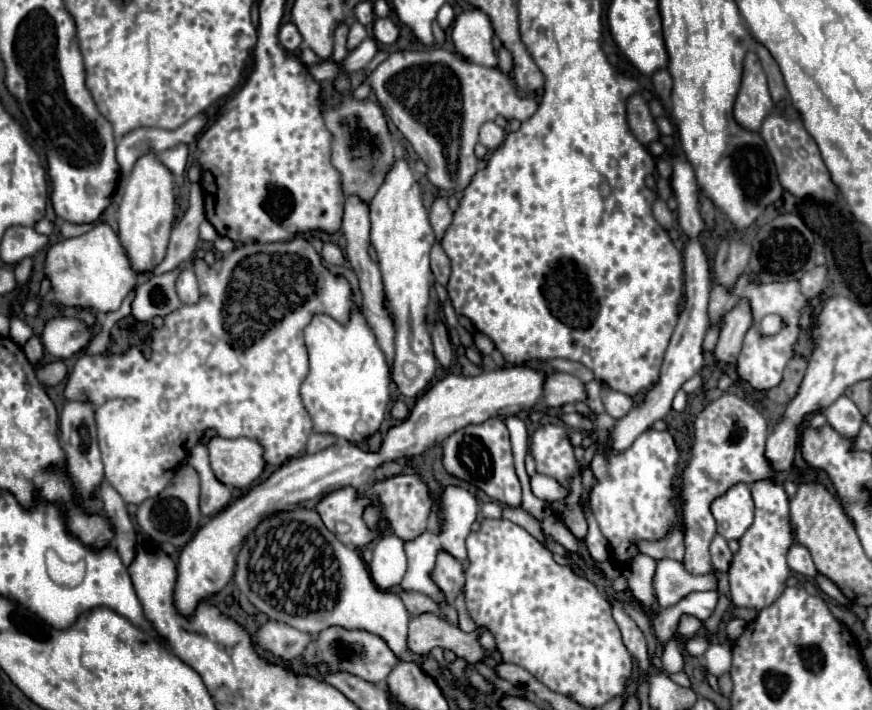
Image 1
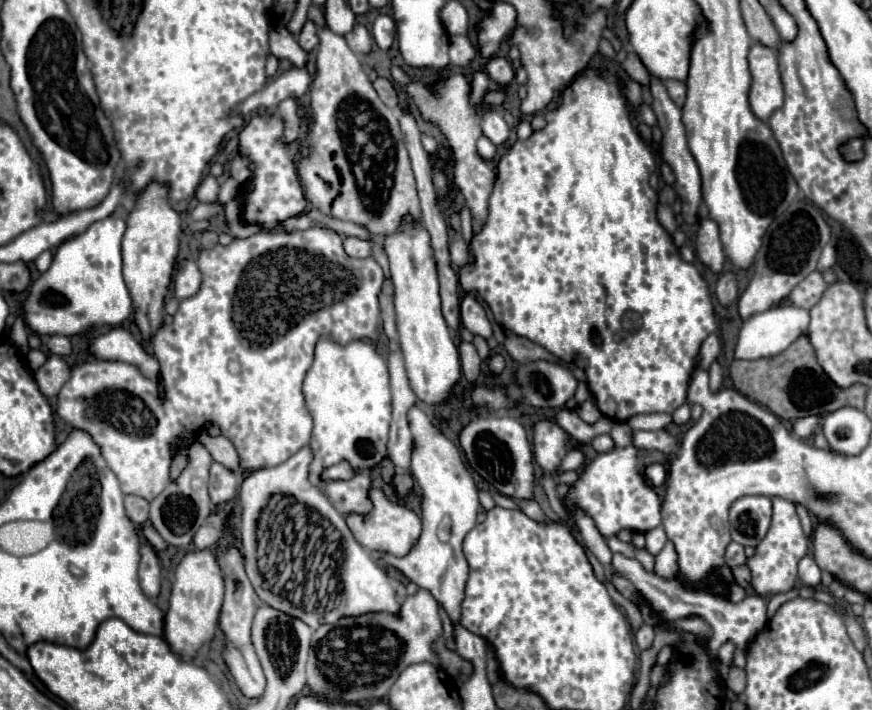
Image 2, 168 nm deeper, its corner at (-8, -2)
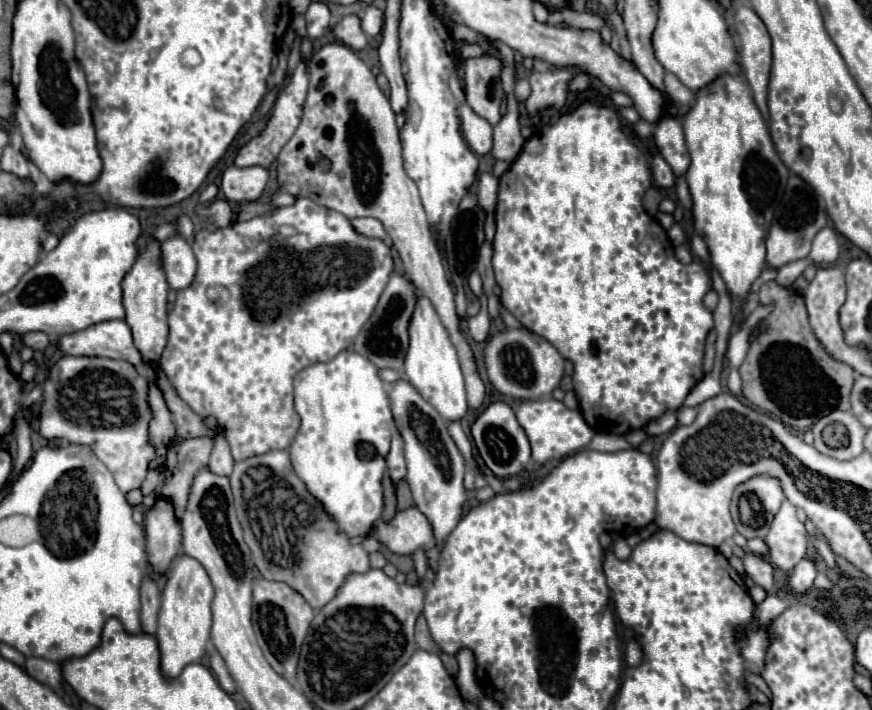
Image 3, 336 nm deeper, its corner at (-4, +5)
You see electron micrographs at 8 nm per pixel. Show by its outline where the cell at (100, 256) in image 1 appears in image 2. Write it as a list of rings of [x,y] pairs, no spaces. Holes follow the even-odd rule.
[[[108,216],[86,228],[84,234],[78,234],[62,242],[54,254],[54,260],[46,272],[42,272],[28,290],[26,300],[22,302],[24,320],[30,330],[38,336],[42,334],[84,334],[98,326],[118,326],[132,314],[132,300],[122,278],[122,236],[126,232],[126,220]]]

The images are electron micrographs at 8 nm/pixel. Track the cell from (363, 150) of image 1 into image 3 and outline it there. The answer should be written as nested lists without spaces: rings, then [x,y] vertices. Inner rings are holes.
[[[338,41],[322,45],[308,61],[308,95],[302,121],[278,155],[278,183],[294,197],[308,197],[314,203],[342,213],[348,219],[374,217],[390,235],[410,281],[432,301],[448,329],[464,371],[468,405],[480,407],[484,383],[478,377],[474,355],[458,331],[454,293],[446,281],[440,253],[430,223],[418,197],[416,183],[406,175],[400,131],[390,101],[376,85],[370,67],[356,53]]]

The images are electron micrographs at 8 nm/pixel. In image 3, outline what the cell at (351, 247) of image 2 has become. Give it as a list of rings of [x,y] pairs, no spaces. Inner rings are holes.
[[[352,219],[350,223],[356,229],[356,233],[360,233],[364,237],[372,237],[372,239],[384,239],[386,237],[382,223],[378,223],[376,219]]]

